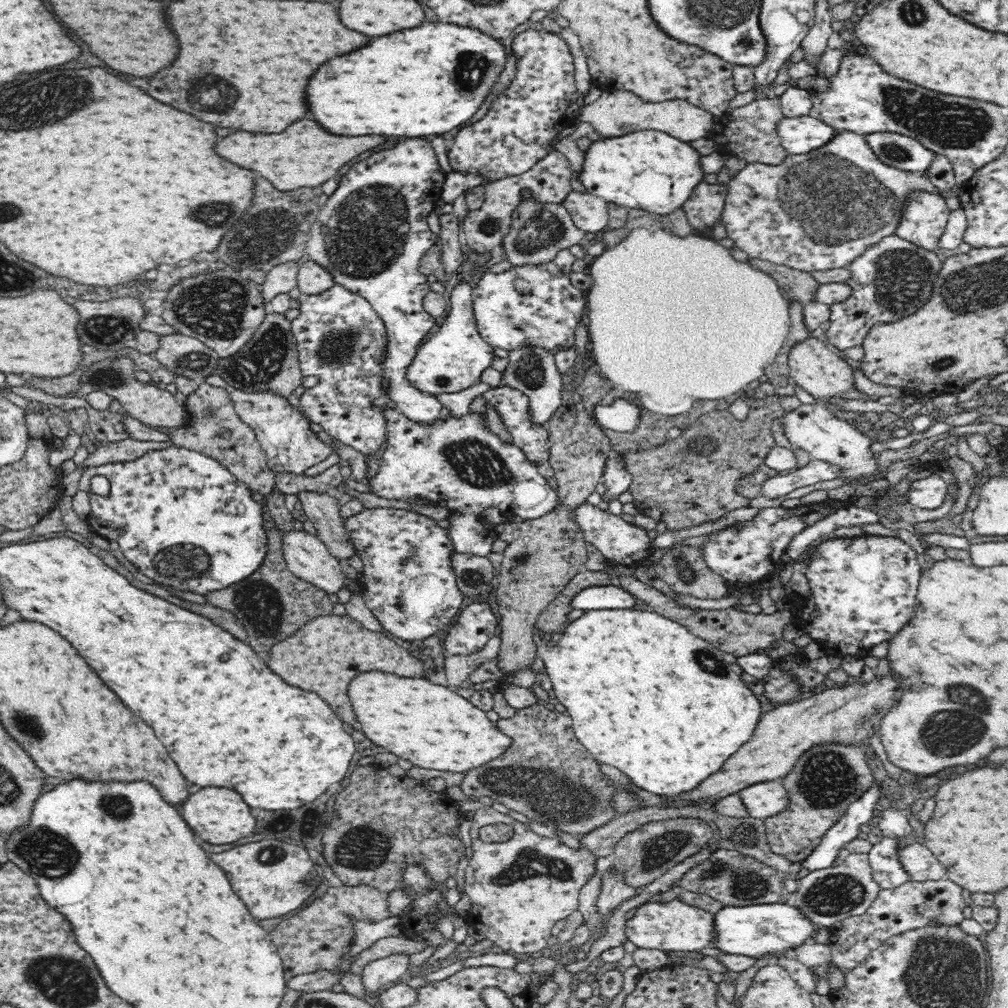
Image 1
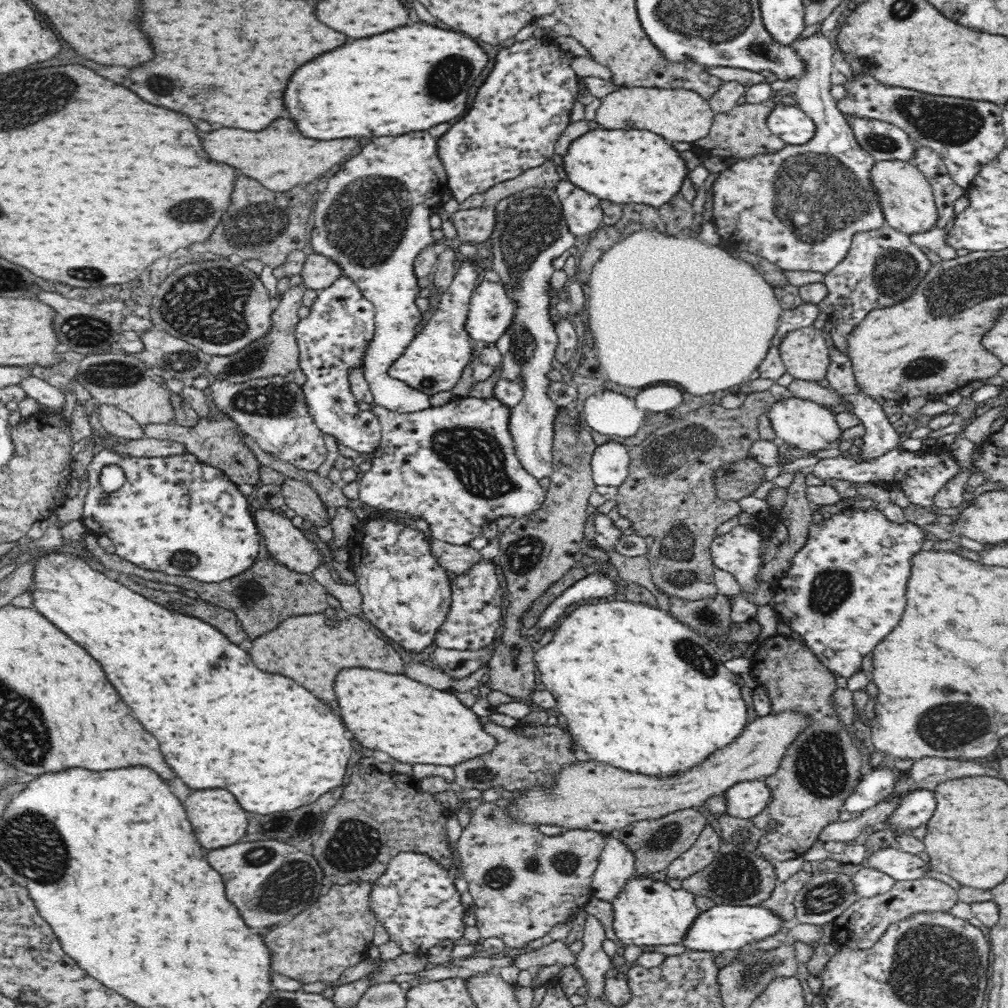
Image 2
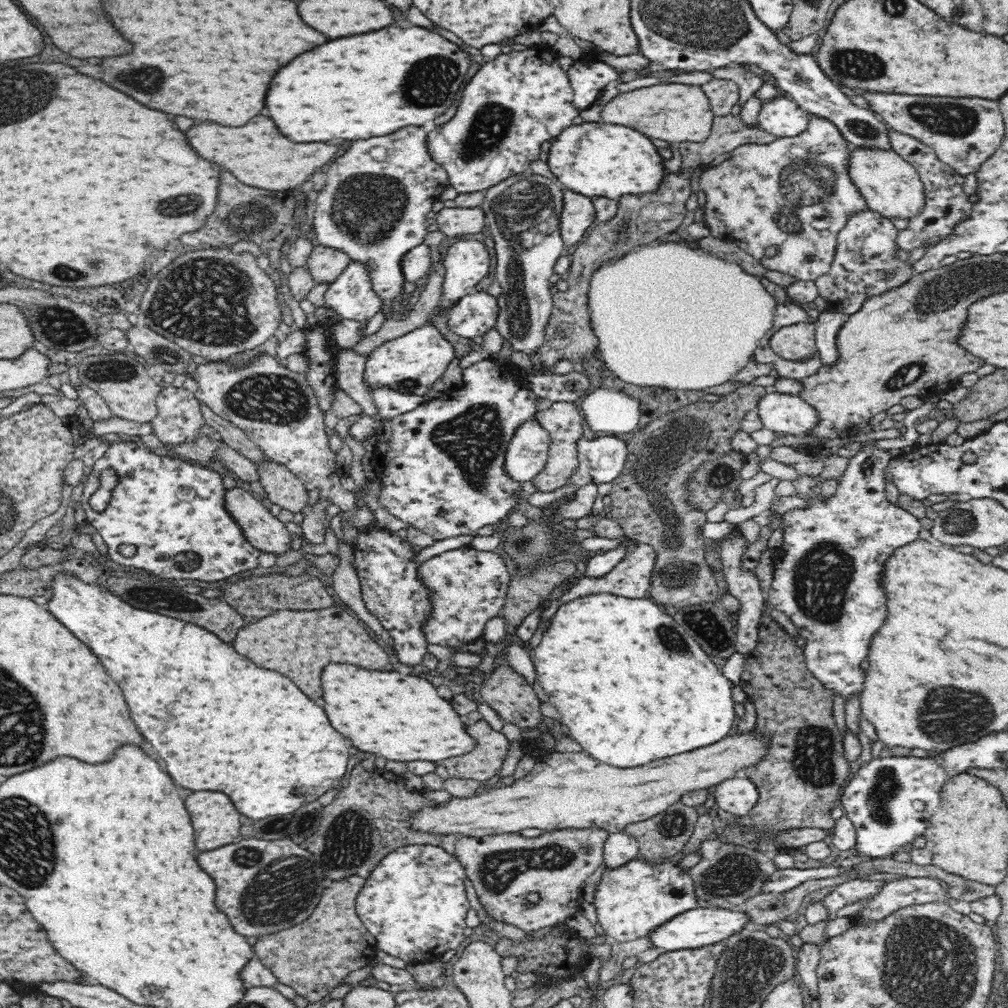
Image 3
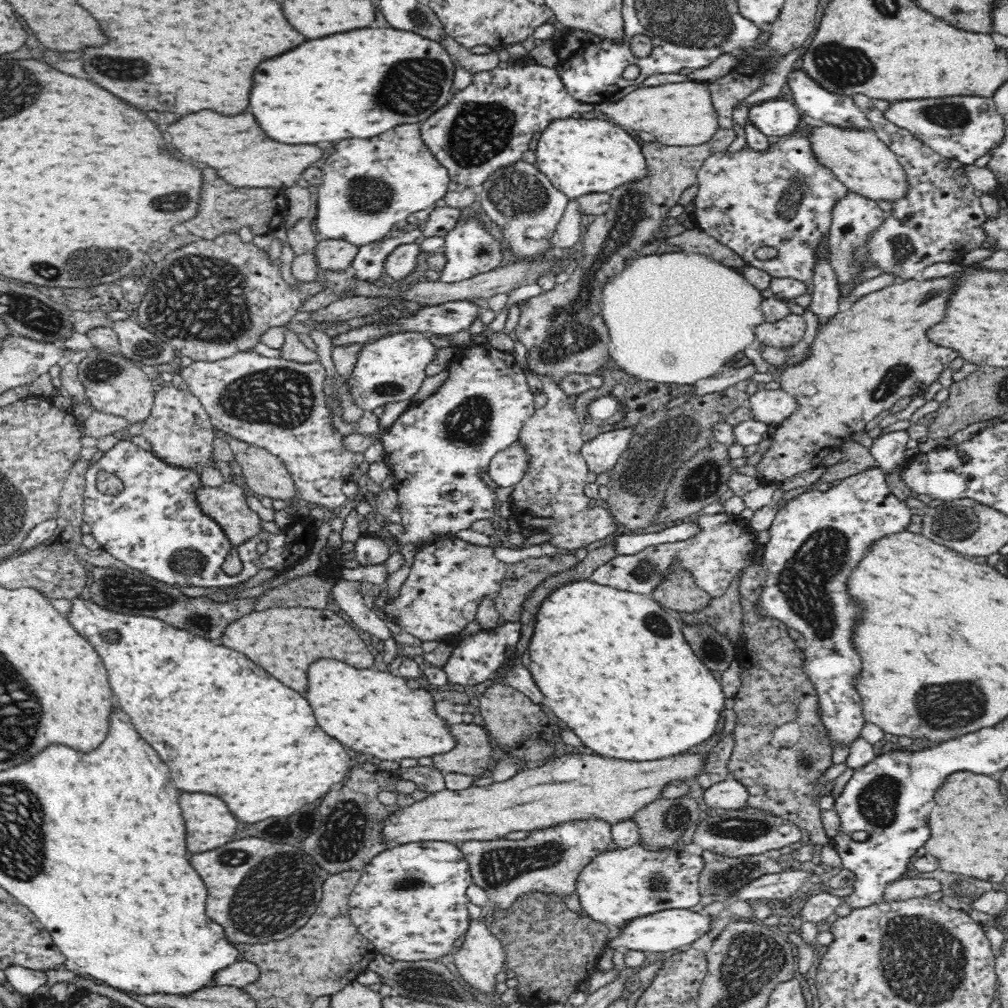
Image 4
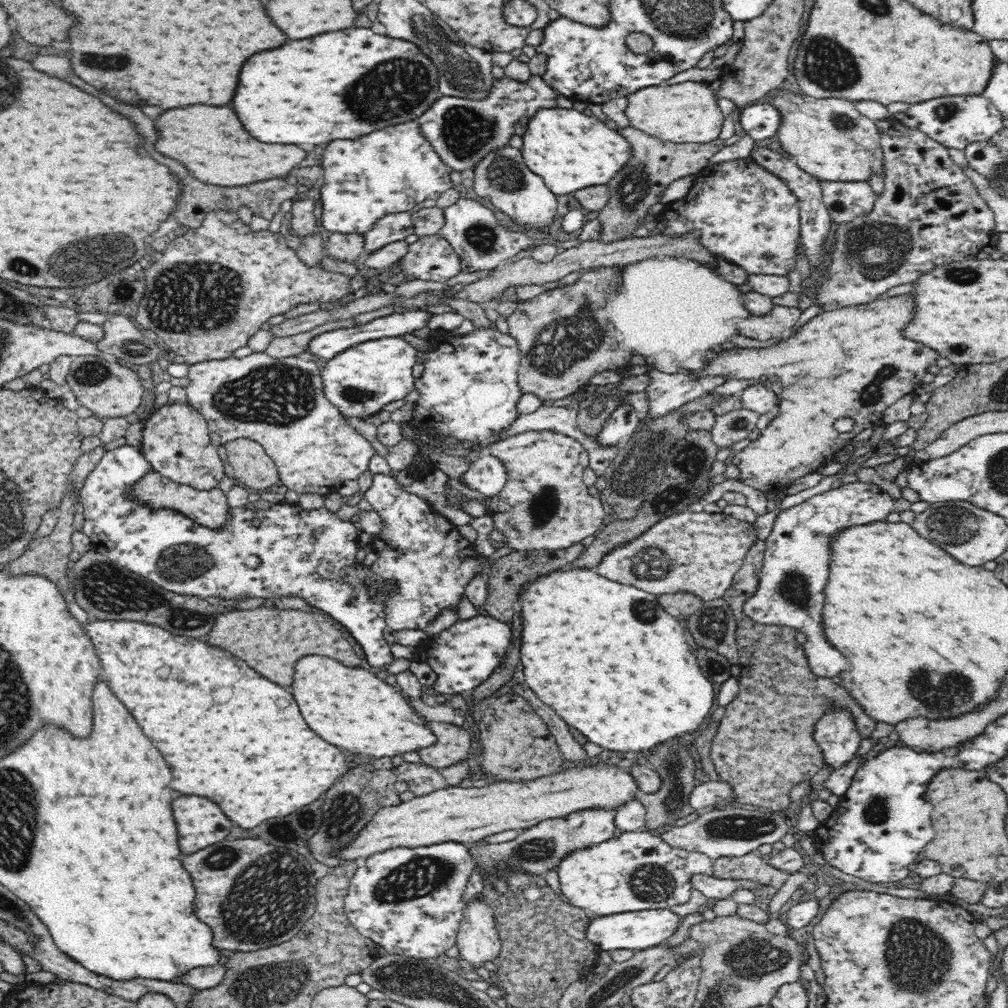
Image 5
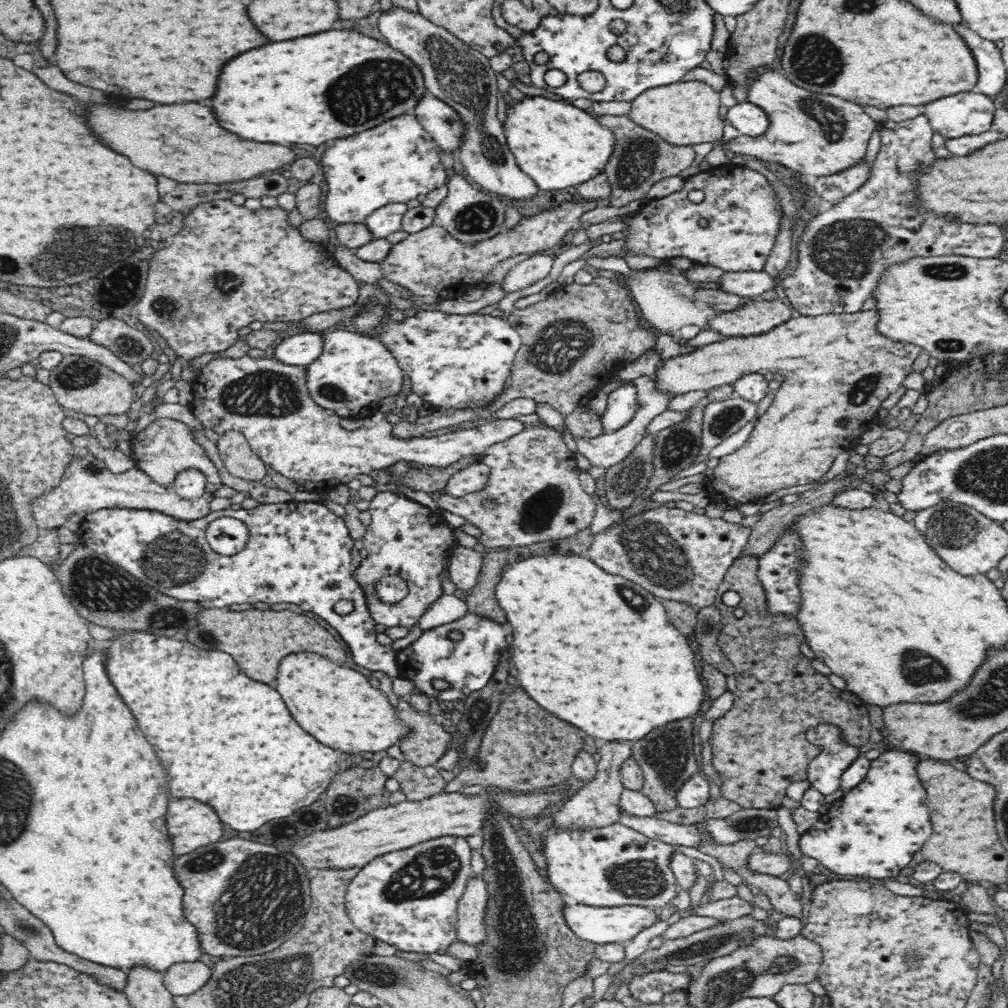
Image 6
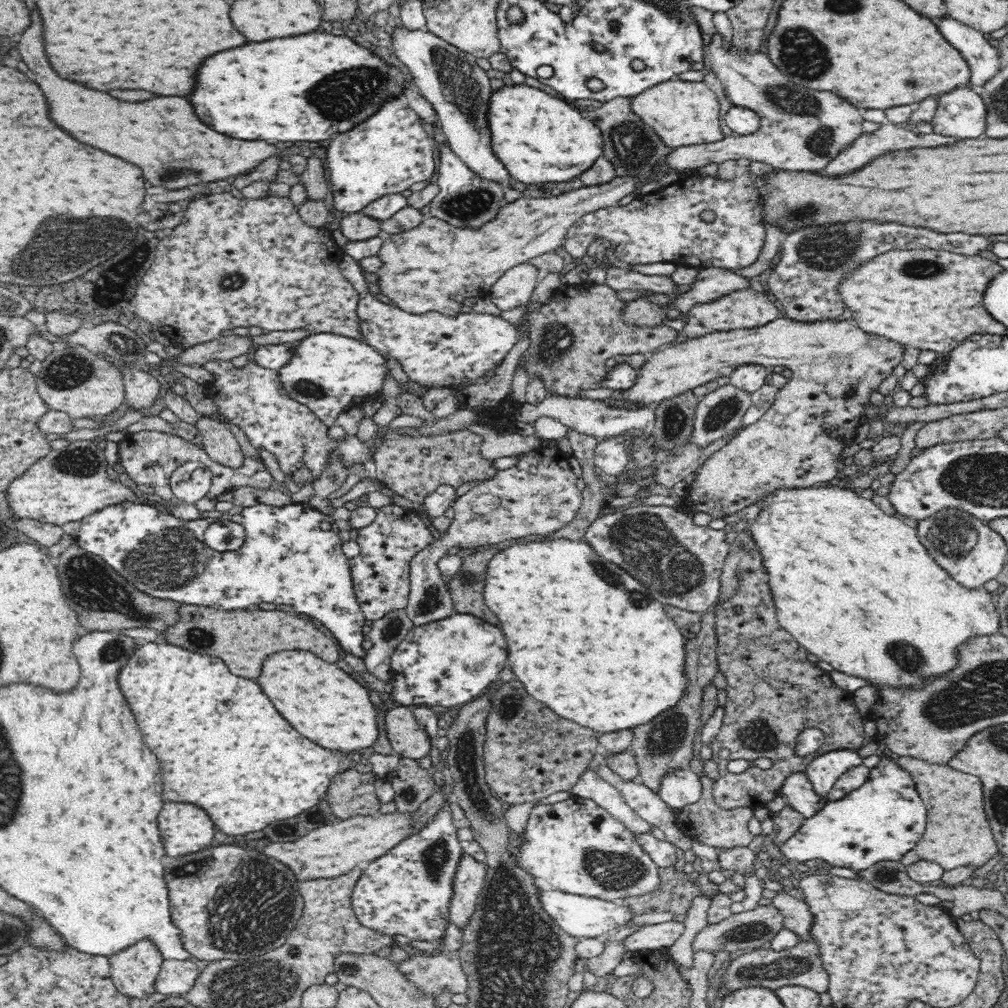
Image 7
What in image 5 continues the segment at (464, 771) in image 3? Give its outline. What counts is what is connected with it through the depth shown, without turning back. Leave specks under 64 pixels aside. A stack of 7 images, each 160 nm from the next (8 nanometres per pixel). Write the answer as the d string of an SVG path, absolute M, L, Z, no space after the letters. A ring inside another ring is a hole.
M428 721L425 725L434 733L437 741L434 746L417 751L423 764L434 768L446 768L458 762L467 762L472 739L465 726L436 721Z

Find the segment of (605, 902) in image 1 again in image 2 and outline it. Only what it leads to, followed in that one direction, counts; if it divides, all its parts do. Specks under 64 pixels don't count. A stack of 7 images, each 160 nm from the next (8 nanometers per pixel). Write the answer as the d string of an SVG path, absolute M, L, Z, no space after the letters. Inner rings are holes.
M616 836L606 837L605 845L599 856L599 863L595 870L592 882L593 896L602 901L612 903L622 892L625 882L636 875L634 853L628 849Z

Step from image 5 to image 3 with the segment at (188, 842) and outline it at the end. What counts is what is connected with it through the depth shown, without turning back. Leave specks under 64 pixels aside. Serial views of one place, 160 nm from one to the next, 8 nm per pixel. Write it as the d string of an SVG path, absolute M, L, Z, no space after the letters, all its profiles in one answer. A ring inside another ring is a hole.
M194 792L186 798L186 810L194 824L198 850L226 846L240 834L240 814L222 792Z

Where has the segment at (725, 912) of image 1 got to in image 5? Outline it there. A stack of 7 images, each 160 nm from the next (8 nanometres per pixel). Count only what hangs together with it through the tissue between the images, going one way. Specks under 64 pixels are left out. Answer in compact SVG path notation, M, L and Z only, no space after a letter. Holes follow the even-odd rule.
M670 909L621 912L606 916L592 916L586 927L586 936L601 950L628 949L644 950L656 945L665 944L666 939L674 934L682 916Z

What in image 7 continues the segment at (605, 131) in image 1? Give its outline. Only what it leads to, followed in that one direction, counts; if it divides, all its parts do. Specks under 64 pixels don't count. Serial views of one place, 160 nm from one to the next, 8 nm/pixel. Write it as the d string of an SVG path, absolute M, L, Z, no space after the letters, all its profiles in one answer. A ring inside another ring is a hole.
M673 78L657 84L631 99L632 111L646 123L666 147L676 149L725 140L720 127L720 103L715 92L702 82L686 82Z

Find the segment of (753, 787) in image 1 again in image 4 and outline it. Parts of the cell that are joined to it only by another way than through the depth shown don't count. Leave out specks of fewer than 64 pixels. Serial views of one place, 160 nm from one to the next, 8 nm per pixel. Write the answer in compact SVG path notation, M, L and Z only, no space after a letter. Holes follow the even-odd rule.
M731 777L712 784L703 795L704 802L715 811L744 809L744 806L747 806L748 797L747 788Z

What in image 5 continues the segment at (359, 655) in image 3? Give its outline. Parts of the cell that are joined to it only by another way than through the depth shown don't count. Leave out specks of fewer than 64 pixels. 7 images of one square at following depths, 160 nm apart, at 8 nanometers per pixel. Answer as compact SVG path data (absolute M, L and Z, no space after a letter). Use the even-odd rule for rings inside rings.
M258 608L258 610L235 610L226 612L226 614L220 614L220 616L216 617L216 624L214 624L214 628L212 628L212 632L208 634L204 638L200 638L198 640L202 640L204 642L208 642L208 644L212 644L212 646L220 646L220 648L224 648L224 650L228 650L228 652L232 652L232 654L236 654L240 660L244 660L250 668L254 668L256 672L260 672L262 676L266 676L270 682L276 682L276 684L282 684L282 686L288 686L290 684L290 680L292 680L292 674L294 674L294 664L296 664L296 660L298 658L302 658L302 656L308 656L308 654L322 654L322 656L330 656L330 658L334 658L334 660L338 660L338 662L342 662L342 664L350 664L350 668L354 668L354 664L360 664L360 658L356 656L356 652L352 650L352 646L350 646L350 642L344 638L338 638L338 636L334 636L334 632L336 632L336 628L334 626L330 626L328 622L326 622L326 618L316 618L312 612L302 612L298 610L270 610L270 608Z

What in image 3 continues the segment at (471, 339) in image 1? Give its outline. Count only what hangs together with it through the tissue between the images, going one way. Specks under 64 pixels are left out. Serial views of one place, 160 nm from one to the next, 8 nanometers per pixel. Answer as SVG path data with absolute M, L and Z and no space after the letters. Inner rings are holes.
M481 239L478 240L458 240L454 242L447 251L446 256L443 258L443 266L446 269L446 274L444 274L443 295L447 300L447 304L450 307L460 300L460 297L464 293L473 291L474 287L478 282L480 282L484 277L489 276L490 268L490 254L486 249L486 245ZM429 321L404 336L385 342L367 355L364 380L372 392L380 386L387 386L402 394L423 396L436 380L442 379L454 356L454 348L450 342L444 339L442 333L434 325L430 325Z

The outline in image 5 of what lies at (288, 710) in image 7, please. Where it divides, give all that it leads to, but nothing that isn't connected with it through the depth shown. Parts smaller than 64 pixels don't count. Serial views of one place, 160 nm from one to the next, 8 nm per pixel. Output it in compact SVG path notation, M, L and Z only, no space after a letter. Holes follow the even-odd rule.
M304 656L294 666L294 682L292 682L292 696L300 706L304 720L308 722L310 730L314 730L326 742L346 748L356 754L370 754L374 758L400 756L406 752L417 752L420 748L434 746L437 741L434 733L425 725L420 714L408 708L408 702L400 696L396 688L376 678L362 668L346 668L340 662L326 658L326 656Z

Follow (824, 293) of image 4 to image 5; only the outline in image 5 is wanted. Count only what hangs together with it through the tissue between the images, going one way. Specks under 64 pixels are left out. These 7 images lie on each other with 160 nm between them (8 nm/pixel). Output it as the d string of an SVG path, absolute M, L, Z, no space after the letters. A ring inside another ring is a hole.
M764 146L763 148L752 150L750 158L766 169L766 171L770 171L776 177L780 177L792 191L792 195L798 200L801 242L812 269L820 268L822 266L822 256L824 256L822 253L824 252L824 240L828 238L830 228L832 228L830 213L828 213L827 207L823 202L820 182L814 176L808 175L804 170L801 170L792 159L786 159L777 152L769 150L768 147L765 148Z

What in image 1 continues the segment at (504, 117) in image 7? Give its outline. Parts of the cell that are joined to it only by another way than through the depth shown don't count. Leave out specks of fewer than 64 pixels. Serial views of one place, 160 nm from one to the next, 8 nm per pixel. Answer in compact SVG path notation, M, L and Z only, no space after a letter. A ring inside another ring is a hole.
M642 130L625 136L603 138L590 144L588 152L584 154L584 166L579 180L586 187L588 193L602 198L606 203L626 204L628 209L638 209L653 215L665 215L680 208L694 190L694 187L704 180L706 174L702 170L700 159L702 156L688 143L678 138L672 138L664 132L656 130Z

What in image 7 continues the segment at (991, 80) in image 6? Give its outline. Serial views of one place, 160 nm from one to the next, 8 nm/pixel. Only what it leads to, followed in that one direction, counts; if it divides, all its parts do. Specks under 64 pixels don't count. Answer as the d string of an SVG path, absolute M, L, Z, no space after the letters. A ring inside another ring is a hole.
M940 17L934 22L940 34L951 43L951 45L962 53L962 56L966 59L971 72L971 83L974 86L982 86L985 82L988 82L990 78L997 74L1000 69L999 50L995 46L992 46L986 40L986 36L972 28L962 24L959 20L952 17Z

